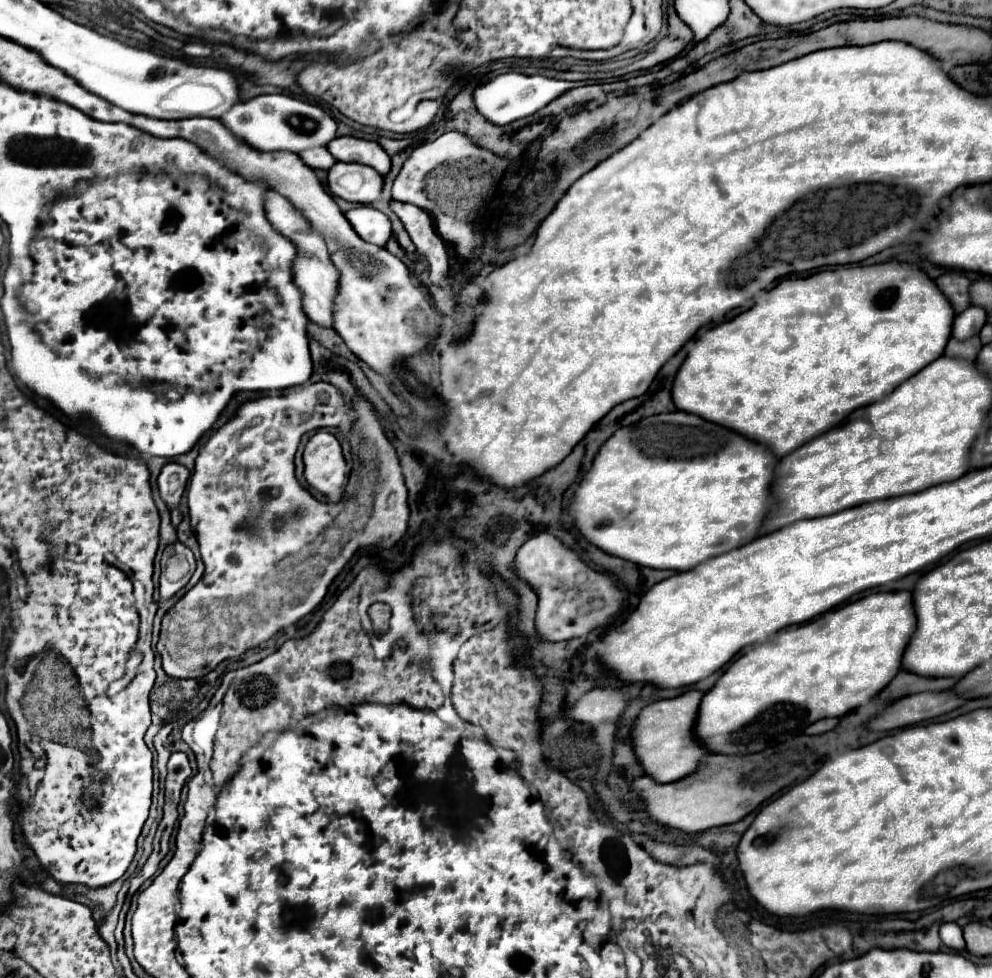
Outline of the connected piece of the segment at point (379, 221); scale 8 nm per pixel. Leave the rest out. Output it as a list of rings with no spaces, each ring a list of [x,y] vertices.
[[[357,206],[349,212],[345,212],[347,220],[351,222],[353,230],[367,242],[377,244],[377,246],[385,246],[389,236],[391,236],[391,222],[389,218],[371,208],[371,206]]]

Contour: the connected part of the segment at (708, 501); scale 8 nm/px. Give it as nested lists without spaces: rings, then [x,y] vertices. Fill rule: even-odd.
[[[685,412],[657,414],[619,428],[597,452],[579,488],[569,500],[573,526],[605,554],[637,566],[685,572],[707,558],[735,550],[753,538],[771,506],[769,482],[777,458],[767,448],[699,416]]]

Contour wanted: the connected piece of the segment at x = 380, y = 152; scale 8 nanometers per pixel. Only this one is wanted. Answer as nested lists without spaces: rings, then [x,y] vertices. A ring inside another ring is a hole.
[[[353,136],[333,138],[327,144],[331,156],[339,162],[359,162],[375,168],[381,176],[385,176],[391,168],[391,160],[387,152],[373,140],[359,140]]]

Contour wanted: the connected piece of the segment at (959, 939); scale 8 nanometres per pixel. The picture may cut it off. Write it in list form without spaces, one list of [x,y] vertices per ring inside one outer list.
[[[955,922],[943,924],[941,930],[939,930],[939,934],[941,934],[941,940],[943,940],[945,946],[949,946],[949,948],[953,948],[953,950],[957,950],[957,952],[961,952],[961,950],[965,948],[963,932],[961,932],[961,928],[959,928]]]

